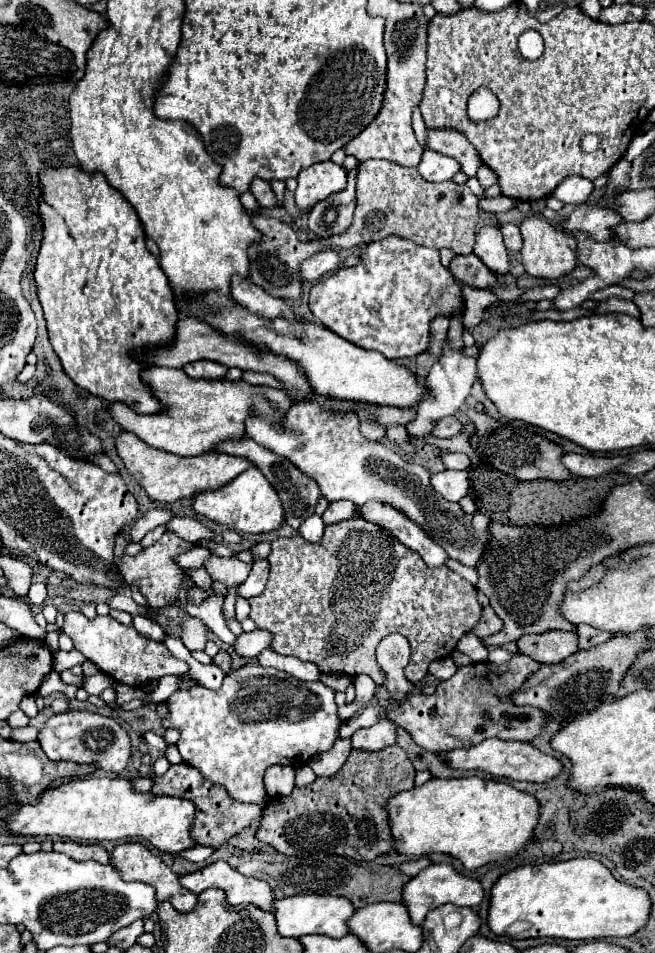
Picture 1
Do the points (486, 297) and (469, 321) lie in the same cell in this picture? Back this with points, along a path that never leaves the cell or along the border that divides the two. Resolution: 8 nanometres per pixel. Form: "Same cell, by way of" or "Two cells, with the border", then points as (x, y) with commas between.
Same cell, by way of (474, 307)

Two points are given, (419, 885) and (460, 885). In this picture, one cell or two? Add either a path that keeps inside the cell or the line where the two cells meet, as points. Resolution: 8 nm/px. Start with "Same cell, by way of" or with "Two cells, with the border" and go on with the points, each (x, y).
Same cell, by way of (438, 890)

